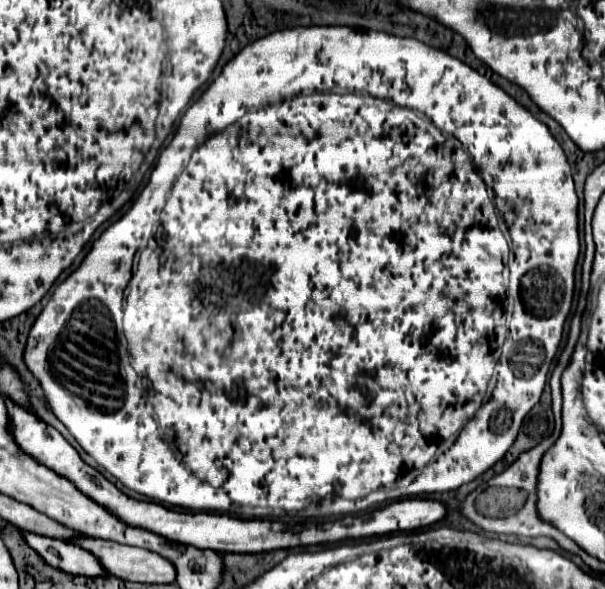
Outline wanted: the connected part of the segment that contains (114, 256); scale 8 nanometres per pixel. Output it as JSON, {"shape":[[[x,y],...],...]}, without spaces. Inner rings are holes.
{"shape":[[[299,26],[299,28],[285,28],[285,30],[277,30],[277,32],[271,32],[271,34],[267,34],[267,36],[265,36],[265,38],[259,38],[259,40],[255,40],[255,42],[251,42],[251,44],[247,44],[247,46],[245,46],[245,48],[243,48],[243,50],[241,50],[241,52],[239,52],[239,54],[237,54],[237,56],[233,56],[233,58],[231,58],[231,60],[229,60],[229,62],[227,62],[227,64],[225,64],[225,66],[223,66],[223,70],[221,70],[221,74],[219,74],[219,76],[217,76],[217,78],[215,78],[215,80],[213,80],[213,82],[211,82],[211,84],[209,84],[209,86],[207,86],[207,90],[205,90],[205,92],[203,92],[203,94],[201,94],[201,96],[199,96],[199,100],[197,100],[197,102],[193,102],[193,106],[191,106],[191,108],[189,108],[189,110],[187,110],[187,112],[185,112],[185,114],[183,114],[183,116],[181,116],[181,120],[179,120],[179,124],[177,124],[177,126],[175,126],[175,132],[173,132],[173,138],[171,138],[171,142],[169,142],[169,144],[167,144],[167,146],[165,146],[165,148],[163,148],[163,150],[161,150],[161,154],[159,154],[159,158],[157,158],[157,162],[155,162],[155,168],[153,168],[153,172],[151,172],[151,178],[149,178],[149,184],[147,184],[147,186],[145,186],[145,188],[143,188],[143,190],[141,190],[141,194],[139,194],[139,196],[137,196],[137,198],[135,198],[135,200],[133,200],[133,202],[131,202],[131,204],[129,204],[129,208],[127,208],[127,212],[125,212],[125,214],[123,214],[123,216],[121,216],[121,218],[119,218],[119,220],[117,220],[117,222],[115,222],[115,224],[111,224],[111,226],[109,226],[109,228],[107,228],[107,230],[105,230],[105,232],[103,232],[103,234],[101,234],[101,236],[99,236],[99,238],[97,238],[97,240],[95,240],[95,242],[93,242],[93,246],[91,246],[91,250],[89,250],[89,252],[87,252],[87,256],[85,256],[85,258],[83,258],[83,260],[81,260],[81,264],[79,264],[79,266],[77,266],[77,268],[75,268],[75,270],[73,270],[73,272],[71,272],[71,274],[69,274],[69,276],[67,276],[67,278],[65,278],[65,280],[63,280],[63,282],[61,282],[61,284],[59,284],[59,286],[57,286],[57,288],[55,288],[55,292],[53,292],[53,296],[51,296],[51,300],[49,300],[49,302],[47,302],[47,306],[45,306],[45,308],[43,308],[43,312],[41,312],[41,314],[39,314],[39,316],[37,316],[37,320],[35,320],[35,324],[33,324],[33,326],[31,326],[31,332],[29,332],[29,338],[27,338],[27,344],[25,344],[25,352],[23,352],[23,362],[25,362],[25,366],[27,366],[27,368],[29,368],[29,372],[31,372],[31,374],[33,374],[33,376],[35,376],[35,380],[39,380],[39,384],[41,384],[41,388],[43,388],[43,394],[45,394],[45,398],[47,398],[47,402],[49,402],[49,406],[51,406],[51,410],[53,410],[53,414],[55,414],[55,416],[57,416],[57,418],[59,418],[59,420],[61,420],[61,422],[63,422],[63,426],[65,426],[65,428],[67,428],[67,430],[69,430],[69,432],[71,432],[71,434],[73,434],[73,438],[75,438],[75,440],[77,440],[77,444],[79,444],[79,446],[81,446],[81,448],[83,448],[83,450],[85,450],[85,452],[87,452],[87,454],[89,454],[89,456],[91,456],[91,458],[93,458],[93,460],[95,460],[95,462],[97,462],[97,464],[101,464],[101,466],[103,466],[103,468],[105,468],[105,470],[107,470],[107,472],[109,472],[109,474],[113,474],[113,476],[115,476],[115,478],[117,478],[117,480],[119,480],[119,482],[121,482],[121,484],[123,484],[123,486],[127,486],[127,488],[129,488],[129,490],[133,490],[133,492],[139,492],[139,494],[143,494],[143,496],[149,496],[149,498],[151,498],[151,500],[155,500],[155,502],[163,502],[163,504],[173,504],[173,506],[181,506],[181,508],[189,508],[189,510],[195,510],[195,511],[209,511],[209,512],[225,512],[225,513],[228,513],[228,514],[237,514],[237,516],[239,516],[239,518],[281,518],[281,516],[297,516],[297,518],[327,518],[327,516],[331,516],[331,514],[335,514],[335,516],[337,516],[337,515],[349,515],[349,514],[350,514],[350,515],[354,515],[354,514],[359,514],[359,513],[362,513],[362,512],[365,512],[365,511],[367,511],[367,510],[370,510],[370,509],[372,509],[372,508],[375,508],[375,507],[378,507],[378,506],[380,506],[380,505],[382,505],[382,504],[383,504],[383,502],[384,502],[384,503],[385,503],[385,501],[387,501],[387,502],[391,502],[391,500],[392,500],[392,501],[397,501],[397,500],[400,500],[400,499],[403,499],[403,498],[405,498],[405,496],[419,496],[419,494],[433,494],[433,492],[449,492],[449,490],[457,490],[457,488],[461,488],[461,486],[463,486],[463,484],[467,484],[467,482],[471,482],[471,480],[475,480],[475,478],[477,478],[477,476],[481,476],[481,474],[483,474],[483,472],[487,472],[487,470],[489,470],[489,468],[491,468],[491,466],[495,466],[495,464],[497,464],[497,462],[499,462],[499,460],[501,460],[501,458],[503,458],[503,456],[505,456],[505,454],[507,454],[507,450],[509,450],[509,448],[511,448],[511,446],[513,446],[513,442],[515,442],[515,438],[517,438],[517,432],[519,432],[519,428],[521,428],[521,424],[523,424],[523,418],[525,418],[525,416],[527,416],[527,414],[529,414],[529,412],[531,412],[531,408],[533,408],[533,406],[535,406],[535,404],[537,404],[537,402],[539,402],[539,398],[541,398],[541,394],[543,394],[543,390],[545,390],[545,382],[547,382],[547,376],[549,376],[549,368],[551,368],[551,362],[553,362],[553,358],[555,358],[555,354],[557,354],[557,348],[559,348],[559,344],[561,344],[561,338],[563,338],[563,326],[565,326],[565,320],[567,320],[567,316],[569,316],[569,312],[571,312],[571,304],[573,304],[573,290],[575,290],[575,266],[577,266],[577,260],[579,260],[579,250],[581,250],[581,242],[579,242],[579,216],[577,216],[577,206],[579,206],[579,198],[577,198],[577,192],[575,192],[575,184],[573,184],[573,178],[571,178],[571,168],[569,168],[569,162],[567,162],[567,156],[565,156],[565,152],[563,152],[563,148],[561,148],[561,146],[559,146],[559,142],[557,142],[557,140],[555,140],[555,138],[553,138],[553,136],[551,136],[551,132],[549,132],[549,128],[547,128],[547,126],[545,126],[545,124],[543,124],[543,122],[539,122],[539,120],[537,120],[537,118],[535,118],[535,116],[533,116],[533,114],[531,114],[531,112],[529,112],[529,110],[527,110],[527,108],[523,108],[523,106],[521,106],[521,104],[517,104],[517,102],[515,102],[515,100],[513,100],[513,98],[511,98],[511,96],[509,96],[509,94],[507,94],[507,92],[505,92],[505,90],[503,90],[503,88],[499,88],[499,86],[495,86],[495,84],[493,84],[493,82],[491,82],[491,80],[487,80],[487,78],[485,78],[485,76],[481,76],[481,74],[479,74],[479,72],[477,72],[477,70],[473,70],[473,68],[471,68],[471,66],[467,66],[467,64],[463,64],[463,62],[461,62],[461,60],[457,60],[457,58],[453,58],[453,56],[449,56],[449,54],[447,54],[447,52],[443,52],[443,50],[437,50],[437,48],[433,48],[433,46],[427,46],[427,44],[423,44],[423,42],[419,42],[419,40],[415,40],[415,38],[401,38],[401,36],[393,36],[393,34],[389,34],[389,32],[375,32],[375,30],[357,30],[357,28],[349,28],[349,26]],[[485,184],[487,184],[487,186],[489,186],[489,188],[491,188],[491,190],[493,190],[493,192],[495,192],[495,206],[497,206],[497,208],[499,208],[499,212],[501,212],[501,216],[503,216],[503,222],[505,222],[505,224],[507,224],[507,226],[509,226],[509,232],[510,232],[510,243],[511,243],[511,252],[513,252],[513,262],[511,262],[511,274],[515,274],[515,282],[513,282],[513,280],[511,280],[511,282],[509,282],[509,268],[508,268],[508,265],[507,265],[507,261],[508,261],[508,257],[509,257],[509,253],[510,253],[510,248],[509,248],[509,243],[508,243],[508,241],[507,241],[507,239],[506,239],[506,238],[505,238],[505,236],[503,236],[503,232],[501,232],[501,228],[499,228],[499,220],[497,220],[497,214],[495,214],[495,206],[493,206],[493,202],[491,202],[491,198],[489,198],[489,194],[487,194],[487,186],[485,186]],[[508,286],[537,286],[537,294],[519,294],[519,292],[517,292],[517,294],[515,294],[515,292],[509,292],[509,296],[511,296],[511,300],[509,300],[509,302],[511,302],[511,306],[507,306],[507,290],[508,290]],[[127,364],[129,364],[129,366],[133,366],[133,372],[135,372],[135,374],[137,374],[137,382],[129,382],[129,380],[127,380],[127,370],[125,370],[125,368],[127,368]],[[493,374],[495,374],[495,384],[493,384],[493,388],[491,388],[491,394],[489,394],[489,398],[487,398],[487,402],[483,402],[483,400],[485,400],[485,392],[487,392],[487,386],[489,386],[489,380],[491,380],[491,378],[493,378]],[[445,440],[455,440],[455,442],[453,442],[453,446],[449,446],[449,448],[447,448],[447,450],[445,450],[445,452],[441,452],[441,454],[437,454],[437,452],[439,452],[439,444],[443,444],[443,442],[445,442]]]}

